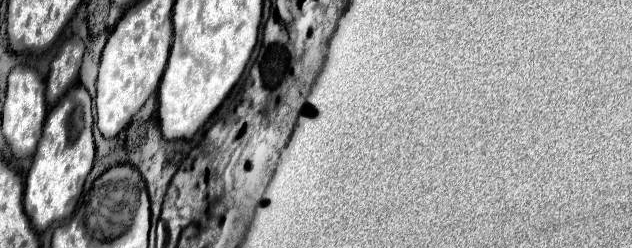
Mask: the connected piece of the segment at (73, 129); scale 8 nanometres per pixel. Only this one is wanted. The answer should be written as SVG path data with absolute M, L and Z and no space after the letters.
M76 85L52 107L46 117L42 139L26 175L24 211L36 231L46 231L54 221L66 219L74 213L84 181L94 163L92 137L92 99L82 85Z

